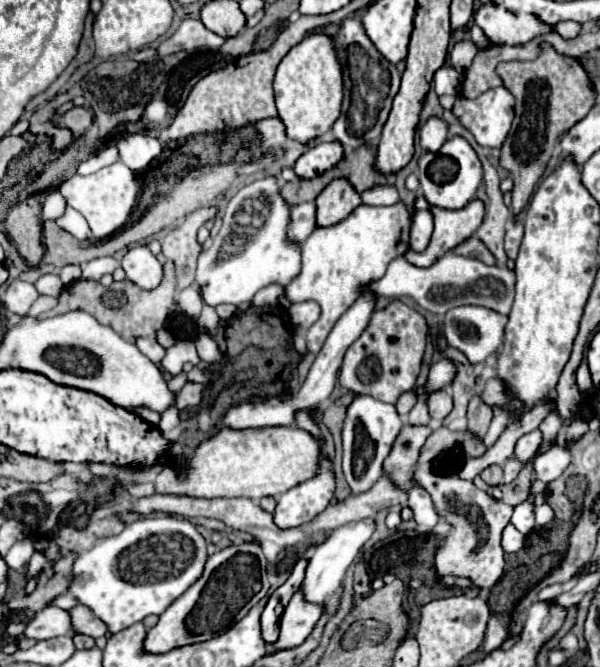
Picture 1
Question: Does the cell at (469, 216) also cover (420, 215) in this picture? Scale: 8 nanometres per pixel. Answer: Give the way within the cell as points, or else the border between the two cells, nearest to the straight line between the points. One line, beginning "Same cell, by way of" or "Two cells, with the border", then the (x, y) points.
Two cells, with the border (410, 249), (416, 250), (418, 253), (421, 253), (423, 250), (426, 250), (434, 232), (433, 212), (431, 212), (431, 210), (415, 210)

